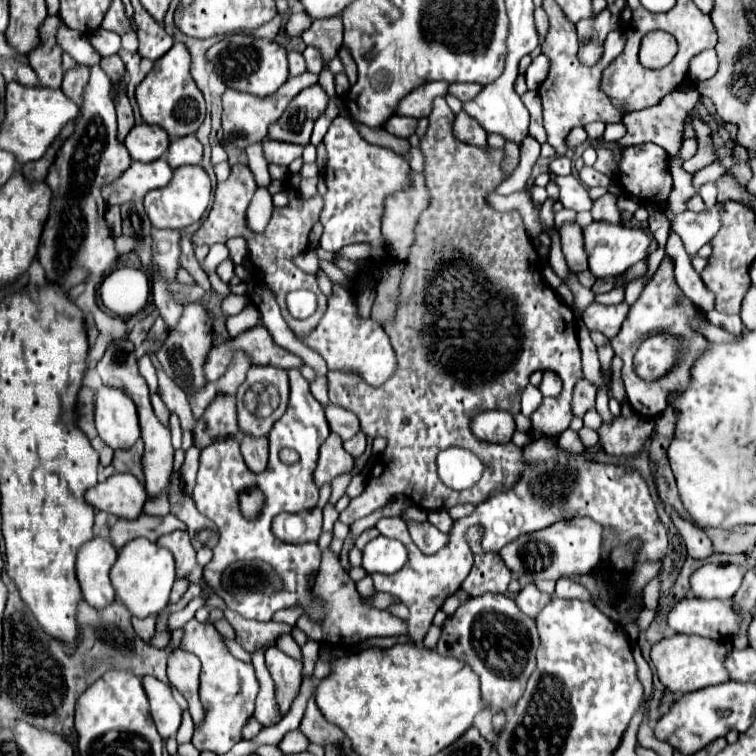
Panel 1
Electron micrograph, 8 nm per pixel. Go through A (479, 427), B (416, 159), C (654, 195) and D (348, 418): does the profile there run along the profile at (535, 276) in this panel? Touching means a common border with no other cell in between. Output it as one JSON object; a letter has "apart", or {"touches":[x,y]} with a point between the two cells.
{"A":{"touches":[487,440]},"B":{"touches":[424,159]},"C":"apart","D":{"touches":[352,412]}}

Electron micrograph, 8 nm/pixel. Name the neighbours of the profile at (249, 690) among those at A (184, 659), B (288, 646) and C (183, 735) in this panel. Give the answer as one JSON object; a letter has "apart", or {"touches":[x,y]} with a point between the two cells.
{"A":{"touches":[198,681]},"B":"apart","C":{"touches":[193,733]}}

